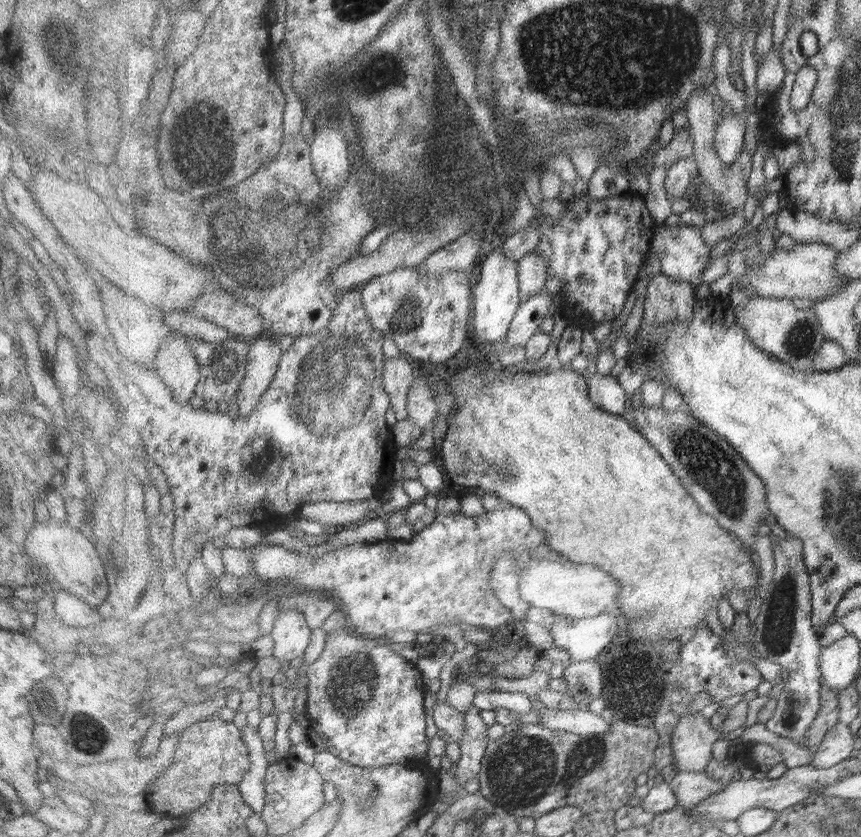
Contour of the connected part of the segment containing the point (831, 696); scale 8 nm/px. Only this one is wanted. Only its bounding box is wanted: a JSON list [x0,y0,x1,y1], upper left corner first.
[807,683,839,750]

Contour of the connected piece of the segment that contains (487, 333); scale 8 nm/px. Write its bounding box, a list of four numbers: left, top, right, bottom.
[473,241,522,346]

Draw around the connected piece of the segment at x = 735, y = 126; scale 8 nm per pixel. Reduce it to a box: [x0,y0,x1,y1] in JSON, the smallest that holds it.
[715,105,748,166]

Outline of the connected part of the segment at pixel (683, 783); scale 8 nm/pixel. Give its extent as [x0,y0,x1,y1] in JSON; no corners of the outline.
[669,772,728,810]

